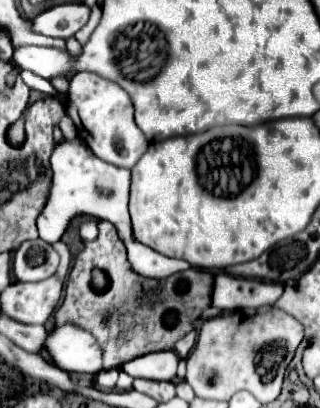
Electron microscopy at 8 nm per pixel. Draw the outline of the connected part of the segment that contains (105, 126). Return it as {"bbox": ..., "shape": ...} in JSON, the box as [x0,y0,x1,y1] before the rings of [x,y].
{"bbox":[68,72,150,168],"shape":[[[80,72],[70,80],[68,114],[72,116],[74,124],[76,118],[82,124],[76,126],[78,134],[92,148],[92,152],[114,166],[132,168],[150,146],[150,142],[134,122],[134,108],[126,90],[122,90],[122,86],[112,80],[102,78],[100,74]]]}

